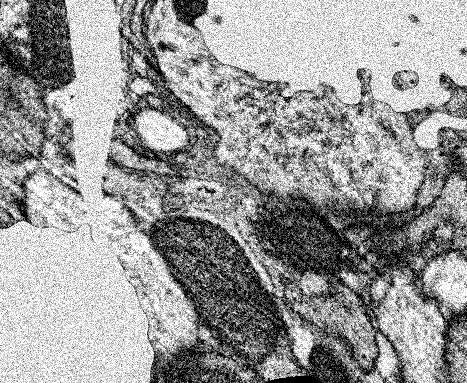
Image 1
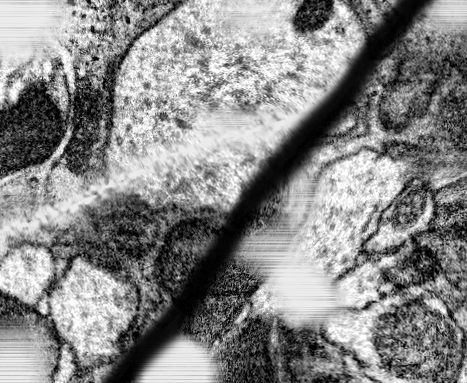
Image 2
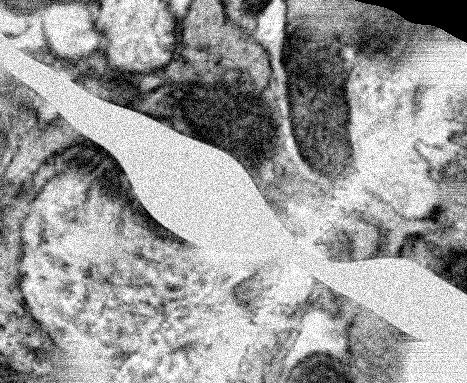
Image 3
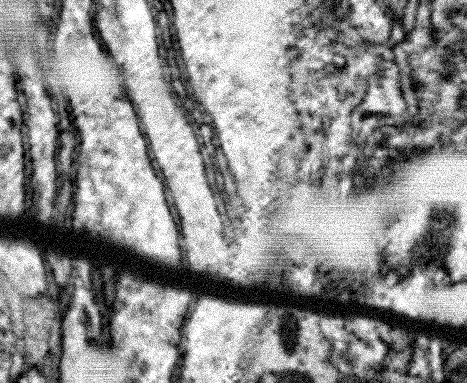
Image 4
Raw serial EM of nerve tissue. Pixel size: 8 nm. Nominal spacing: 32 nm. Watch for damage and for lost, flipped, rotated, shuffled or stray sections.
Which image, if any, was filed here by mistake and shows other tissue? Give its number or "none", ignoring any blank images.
4

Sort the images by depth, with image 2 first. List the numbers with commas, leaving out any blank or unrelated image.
2, 3, 1

